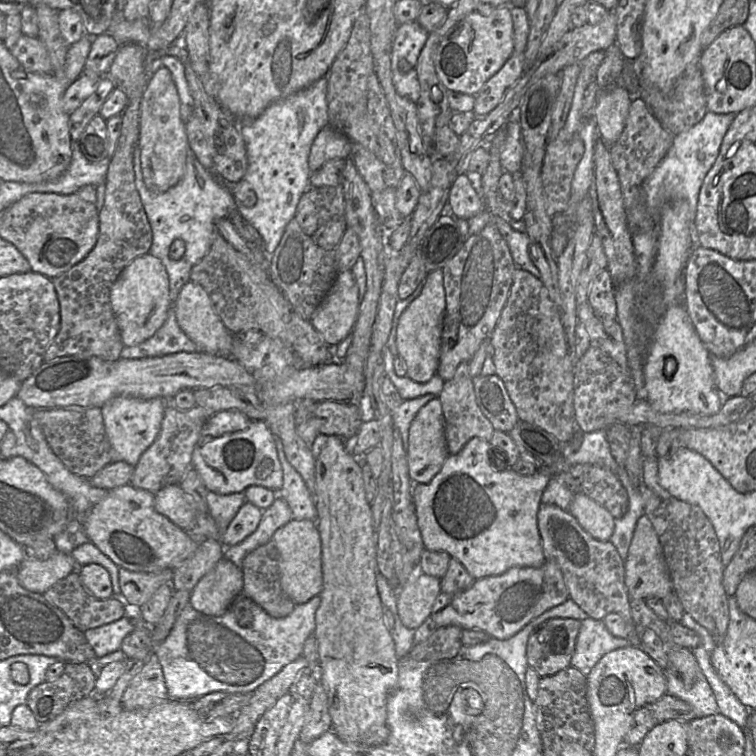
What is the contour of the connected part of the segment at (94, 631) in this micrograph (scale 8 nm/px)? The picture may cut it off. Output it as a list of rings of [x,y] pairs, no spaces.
[[[122,618],[85,631],[85,637],[96,656],[102,657],[121,648],[123,639],[135,628],[133,619]]]

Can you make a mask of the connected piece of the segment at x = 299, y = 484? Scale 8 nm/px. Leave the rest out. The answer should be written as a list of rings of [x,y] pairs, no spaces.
[[[274,437],[275,447],[283,471],[283,483],[276,492],[283,498],[292,513],[292,519],[317,521],[314,499],[310,495],[299,473],[287,461],[283,445],[278,437]]]

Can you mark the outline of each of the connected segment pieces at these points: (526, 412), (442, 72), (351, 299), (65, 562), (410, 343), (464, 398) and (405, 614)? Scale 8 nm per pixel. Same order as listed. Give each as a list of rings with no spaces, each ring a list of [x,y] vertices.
[[[516,266],[506,305],[489,342],[494,348],[496,374],[505,384],[519,419],[542,428],[560,443],[570,442],[576,430],[573,365],[575,352],[568,354],[560,310],[550,299],[540,278]]]
[[[510,6],[490,12],[473,11],[455,24],[437,44],[433,54],[436,74],[448,91],[476,96],[485,82],[496,74],[514,52]]]
[[[352,271],[339,272],[310,322],[329,346],[337,347],[352,333],[360,303],[359,288]]]
[[[55,551],[46,560],[24,558],[17,567],[17,578],[25,589],[43,594],[78,567],[71,554]]]
[[[437,269],[427,275],[425,287],[401,315],[397,328],[398,355],[405,362],[407,376],[417,383],[426,383],[437,374],[445,309],[443,270]]]
[[[469,362],[461,363],[453,378],[446,381],[439,396],[444,415],[446,446],[450,455],[458,454],[469,440],[479,437],[490,442],[494,427],[478,406]]]
[[[422,572],[416,573],[399,587],[397,608],[403,625],[417,629],[430,616],[440,592],[440,578]]]

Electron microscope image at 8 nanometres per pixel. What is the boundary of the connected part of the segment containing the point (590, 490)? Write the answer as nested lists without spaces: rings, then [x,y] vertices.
[[[576,464],[570,474],[578,483],[580,492],[606,508],[614,518],[623,516],[628,507],[628,494],[618,477],[606,467],[593,464]]]

